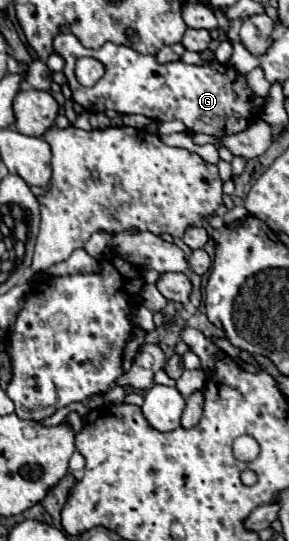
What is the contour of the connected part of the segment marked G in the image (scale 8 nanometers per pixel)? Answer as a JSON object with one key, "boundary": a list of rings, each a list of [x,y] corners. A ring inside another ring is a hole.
{"boundary":[[[58,34],[54,38],[54,52],[64,58],[64,76],[72,90],[72,100],[88,112],[116,110],[120,114],[142,114],[156,122],[182,120],[192,134],[230,136],[248,128],[264,106],[264,98],[252,96],[244,76],[232,66],[218,64],[212,54],[212,64],[190,66],[182,60],[160,64],[156,56],[138,54],[128,46],[106,42],[102,48],[84,48],[74,34]],[[80,56],[92,56],[106,66],[106,74],[92,88],[82,86],[76,80],[74,64]]]}

